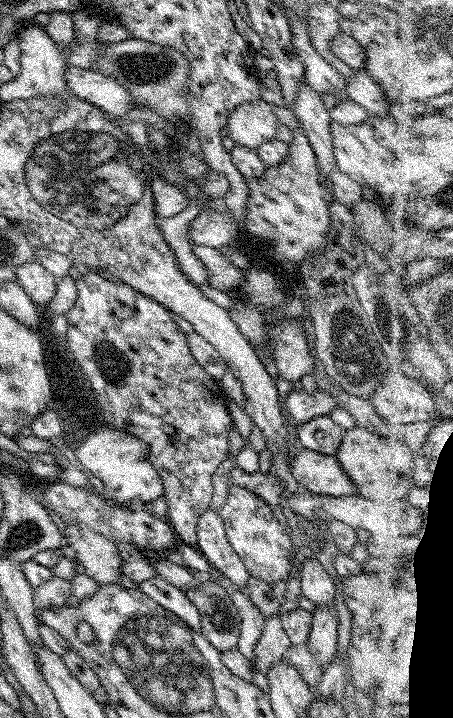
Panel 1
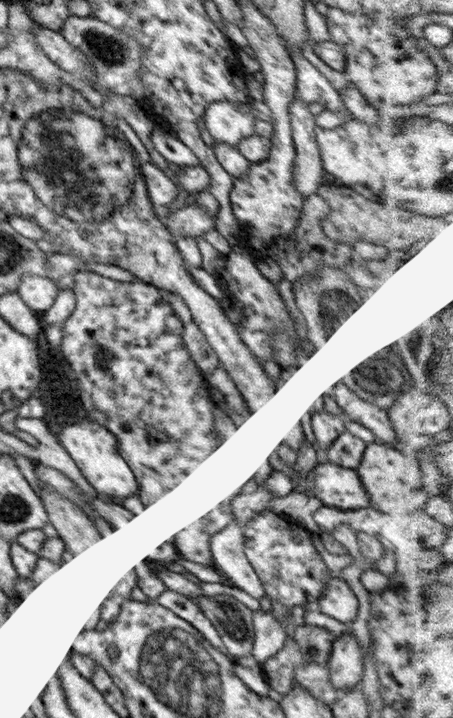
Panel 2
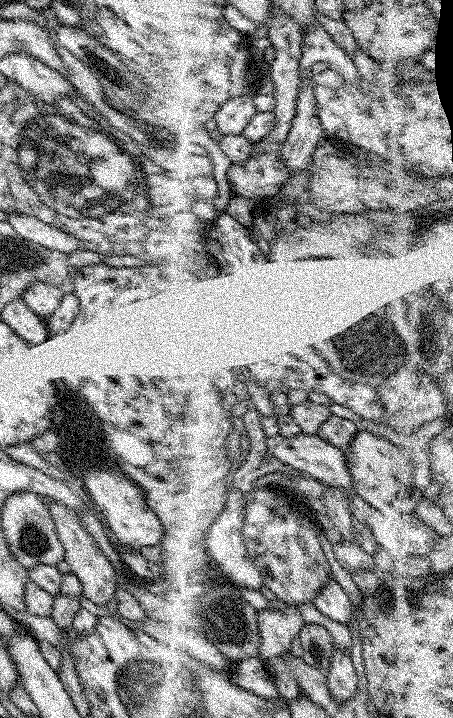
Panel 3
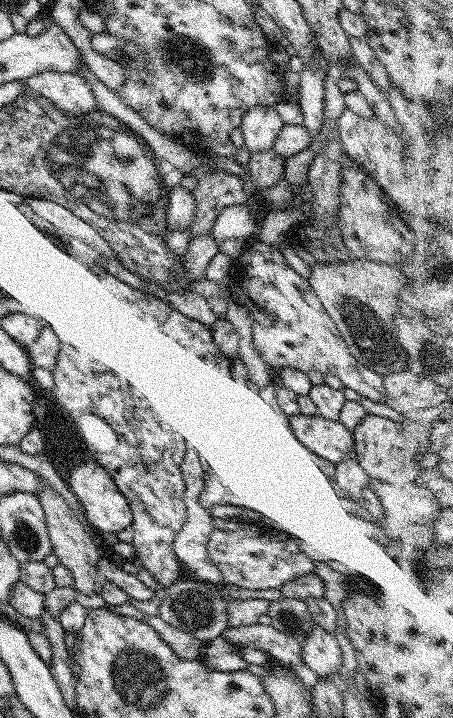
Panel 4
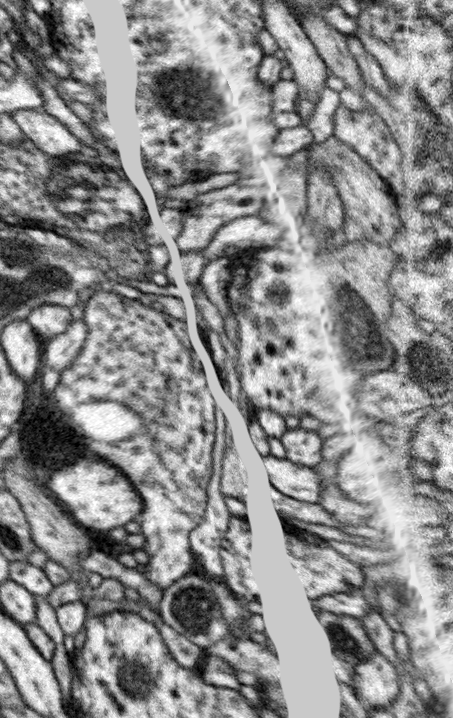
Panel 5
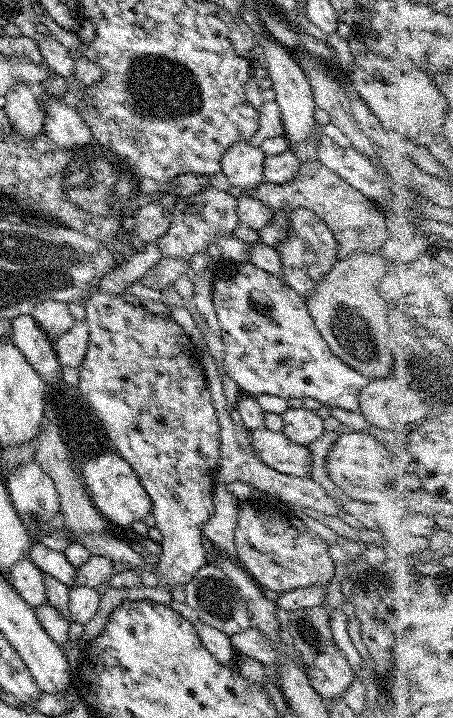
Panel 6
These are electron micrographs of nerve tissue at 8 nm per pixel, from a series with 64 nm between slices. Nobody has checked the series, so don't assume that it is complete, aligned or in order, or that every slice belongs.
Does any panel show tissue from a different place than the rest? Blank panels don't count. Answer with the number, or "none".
none

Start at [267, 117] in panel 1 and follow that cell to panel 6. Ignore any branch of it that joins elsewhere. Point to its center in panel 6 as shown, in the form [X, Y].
[242, 164]

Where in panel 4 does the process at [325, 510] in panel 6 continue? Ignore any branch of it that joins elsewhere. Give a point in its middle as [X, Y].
[220, 491]

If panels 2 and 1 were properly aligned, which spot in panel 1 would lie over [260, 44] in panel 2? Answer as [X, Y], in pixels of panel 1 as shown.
[271, 44]

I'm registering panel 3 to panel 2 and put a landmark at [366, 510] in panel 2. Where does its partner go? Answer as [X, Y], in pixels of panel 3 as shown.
[358, 498]

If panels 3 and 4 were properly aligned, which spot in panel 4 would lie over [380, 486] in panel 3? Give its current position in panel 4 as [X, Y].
[387, 457]

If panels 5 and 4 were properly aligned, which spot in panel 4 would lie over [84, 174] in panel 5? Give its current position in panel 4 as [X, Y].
[99, 143]

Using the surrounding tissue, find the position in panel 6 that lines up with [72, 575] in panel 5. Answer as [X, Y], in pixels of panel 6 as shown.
[91, 560]

